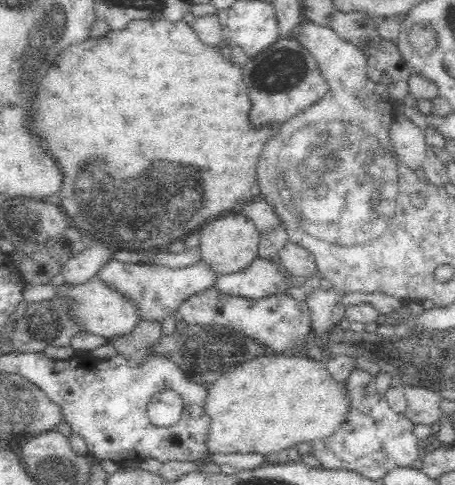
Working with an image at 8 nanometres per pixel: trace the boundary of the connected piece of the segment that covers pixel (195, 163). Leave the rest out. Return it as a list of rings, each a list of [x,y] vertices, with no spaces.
[[[135,19],[122,30],[111,29],[105,37],[87,39],[83,43],[77,43],[61,51],[55,57],[53,65],[45,71],[39,83],[37,95],[33,95],[31,99],[31,113],[29,117],[23,117],[23,124],[33,142],[33,147],[37,146],[37,143],[43,145],[43,149],[57,161],[63,173],[59,189],[60,205],[72,226],[102,239],[114,251],[121,251],[121,249],[151,249],[153,251],[153,247],[165,249],[167,243],[181,239],[185,233],[198,231],[199,227],[208,220],[238,211],[238,205],[248,198],[243,197],[243,193],[249,191],[253,181],[257,180],[255,163],[259,161],[259,153],[263,151],[265,139],[270,137],[267,133],[259,133],[253,127],[249,127],[249,118],[247,118],[249,109],[248,88],[244,83],[240,67],[231,60],[225,59],[214,47],[203,44],[189,24],[182,20],[171,22],[167,19]]]

